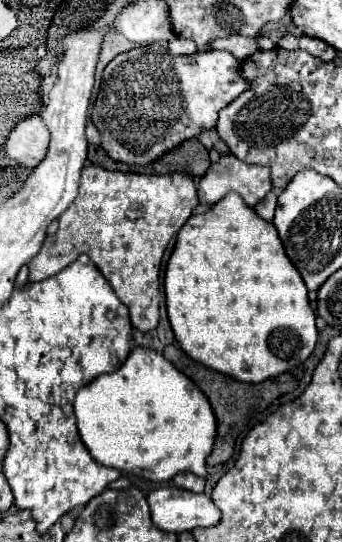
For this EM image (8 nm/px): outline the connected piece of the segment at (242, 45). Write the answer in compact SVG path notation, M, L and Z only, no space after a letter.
M232 35L230 39L216 39L212 45L214 45L214 49L226 49L226 51L230 51L238 61L244 61L246 57L250 57L252 53L258 51L256 39L240 37L240 35Z

